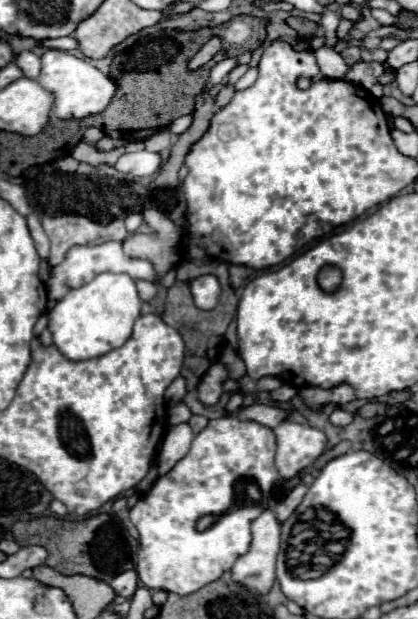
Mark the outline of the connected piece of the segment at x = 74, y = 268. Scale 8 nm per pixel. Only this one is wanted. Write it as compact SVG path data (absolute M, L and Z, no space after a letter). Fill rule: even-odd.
M104 242L98 246L72 246L64 260L52 268L52 278L46 282L48 298L52 300L62 300L70 290L84 286L90 282L94 276L100 272L126 272L134 280L158 280L154 266L148 260L138 260L138 258L128 258L122 254L122 242Z

